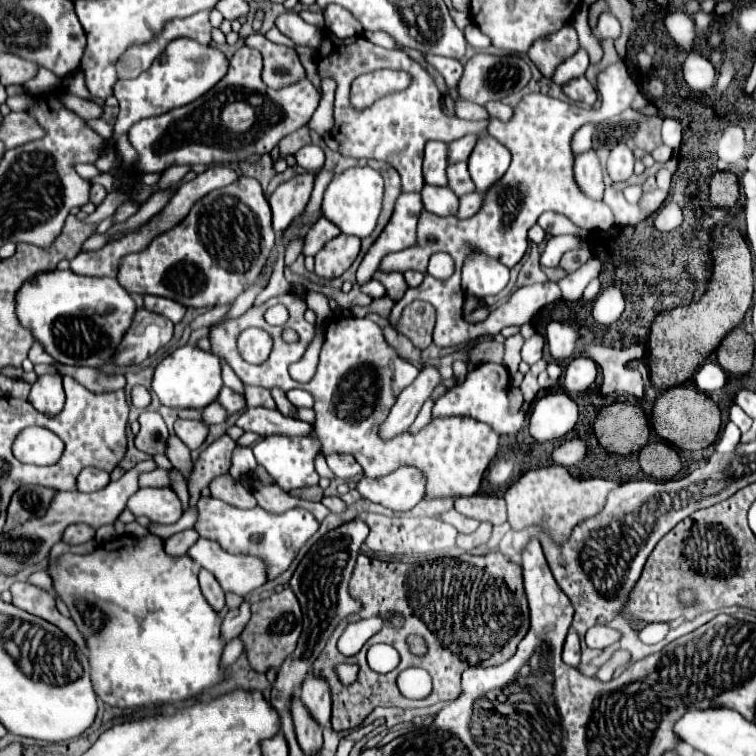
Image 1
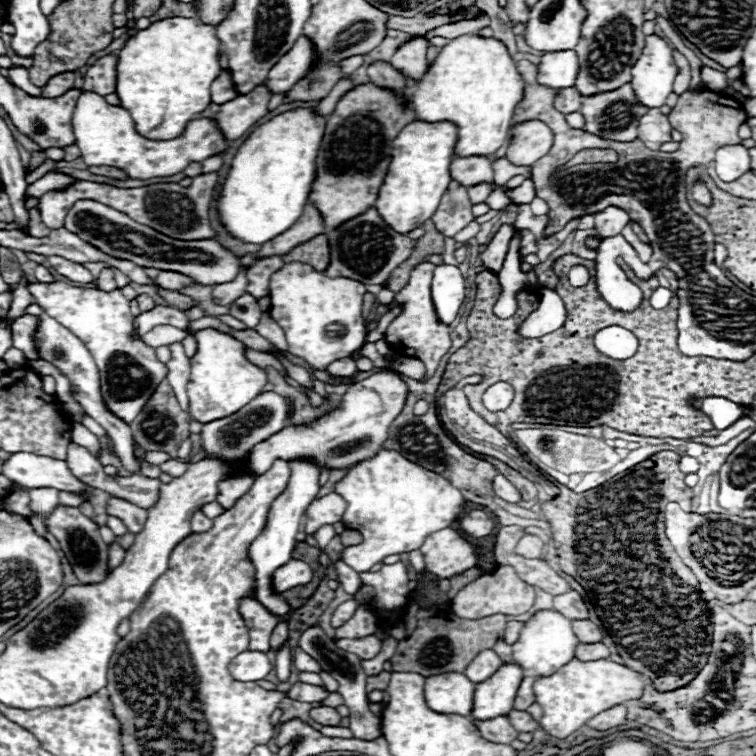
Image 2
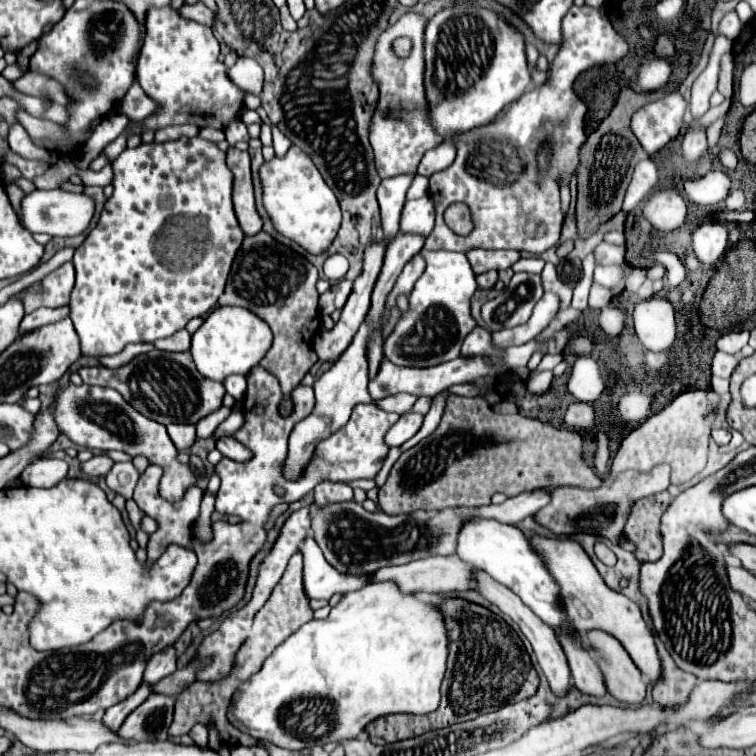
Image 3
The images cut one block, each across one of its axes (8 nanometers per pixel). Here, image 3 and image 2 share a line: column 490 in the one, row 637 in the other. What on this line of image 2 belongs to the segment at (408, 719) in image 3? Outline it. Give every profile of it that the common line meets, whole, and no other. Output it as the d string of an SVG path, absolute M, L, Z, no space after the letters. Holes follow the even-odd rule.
M660 452L660 454L652 456L650 460L640 462L638 468L652 470L628 470L628 472L622 472L620 476L614 476L612 480L600 484L600 488L592 488L592 490L582 492L582 494L576 494L570 488L560 486L560 494L546 504L546 512L542 512L542 518L550 524L552 538L554 538L558 556L560 556L560 568L566 574L574 576L584 586L584 590L588 592L590 604L594 606L594 610L596 610L598 618L602 620L604 628L608 630L608 634L612 636L618 654L624 658L624 664L628 668L636 670L636 672L642 672L642 674L650 676L650 680L654 682L654 688L658 692L668 692L668 690L676 690L676 688L688 684L694 678L694 674L698 674L700 668L706 664L706 658L708 658L708 652L710 652L710 644L712 644L712 620L710 620L710 610L706 608L706 600L700 598L698 580L694 578L692 570L682 564L682 560L678 558L678 554L674 552L674 548L670 546L670 542L668 542L668 538L664 534L664 514L662 512L664 512L664 506L668 502L678 502L686 512L692 510L694 494L692 494L692 488L688 488L684 483L685 474L680 470L680 456L676 452ZM666 473L672 473L672 478L666 478Z

